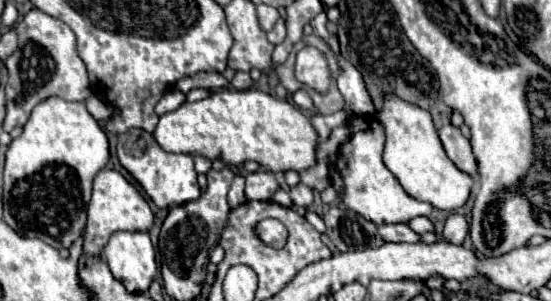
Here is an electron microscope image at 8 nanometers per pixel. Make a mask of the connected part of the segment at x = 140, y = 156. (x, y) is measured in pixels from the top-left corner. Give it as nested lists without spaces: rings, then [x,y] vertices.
[[[132,128],[130,132],[120,134],[116,152],[118,152],[120,164],[144,188],[144,192],[152,198],[152,202],[158,208],[174,208],[184,202],[200,198],[200,186],[196,180],[192,156],[162,150],[150,132],[144,132],[140,128]]]

